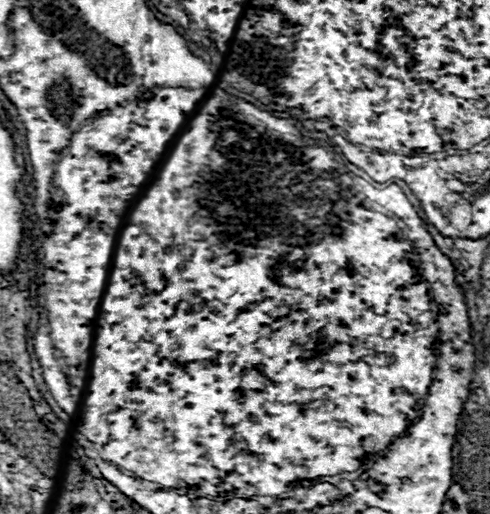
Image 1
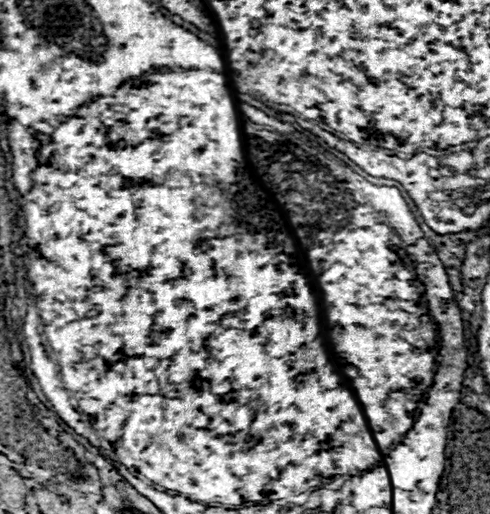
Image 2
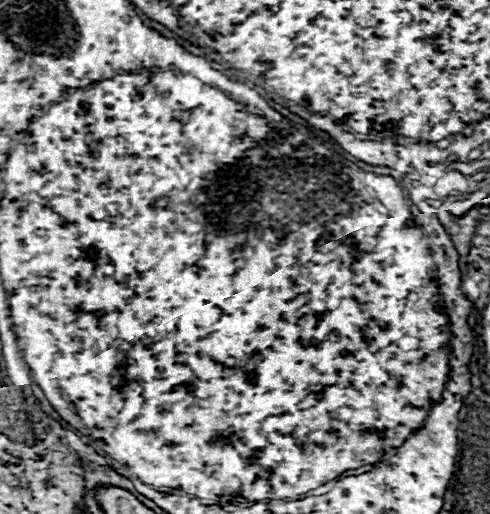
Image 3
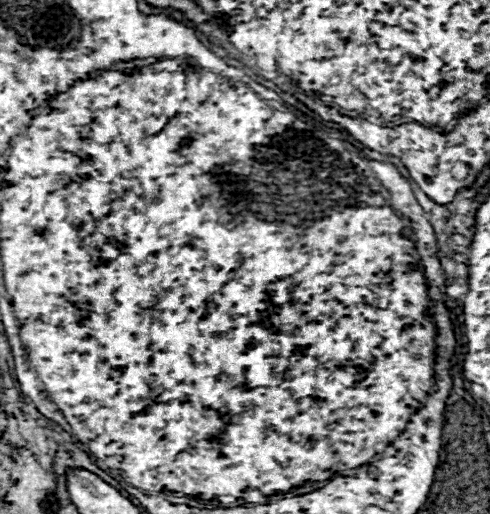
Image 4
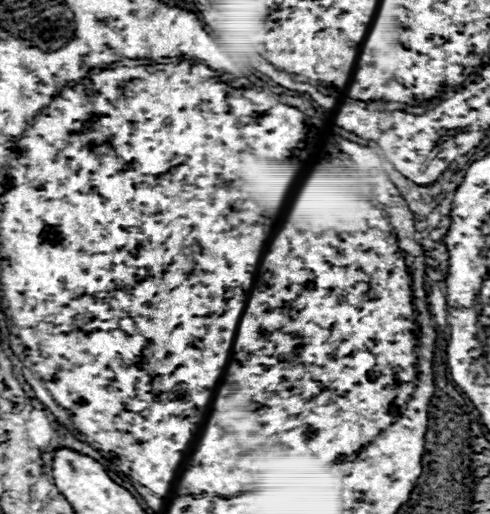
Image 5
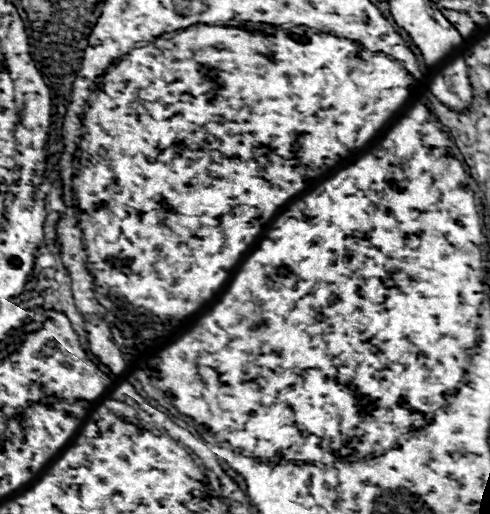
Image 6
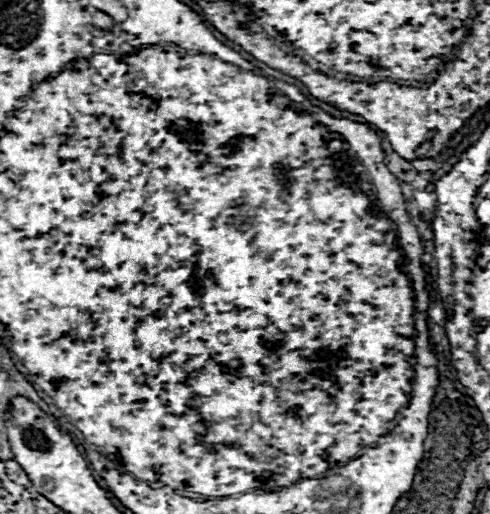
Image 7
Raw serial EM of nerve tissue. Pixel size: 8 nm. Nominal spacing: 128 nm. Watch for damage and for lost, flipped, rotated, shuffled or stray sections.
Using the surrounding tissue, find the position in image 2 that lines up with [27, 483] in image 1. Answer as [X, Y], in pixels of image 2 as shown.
[17, 474]

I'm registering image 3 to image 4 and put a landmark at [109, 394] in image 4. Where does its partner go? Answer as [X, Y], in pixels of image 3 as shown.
[119, 391]

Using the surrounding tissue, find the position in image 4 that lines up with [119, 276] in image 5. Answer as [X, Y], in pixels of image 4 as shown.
[107, 271]

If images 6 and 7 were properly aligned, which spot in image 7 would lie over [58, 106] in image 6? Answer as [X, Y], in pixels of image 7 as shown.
[448, 369]

